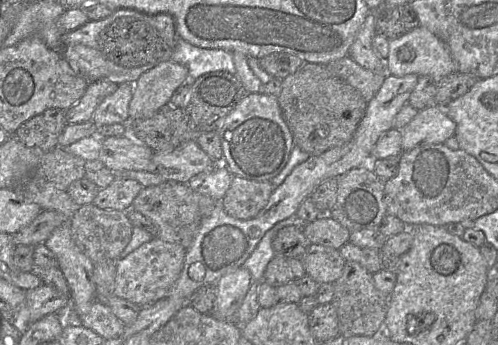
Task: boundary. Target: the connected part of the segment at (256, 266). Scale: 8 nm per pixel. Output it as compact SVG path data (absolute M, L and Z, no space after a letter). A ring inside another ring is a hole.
M293 214L289 218L278 222L273 228L265 233L243 266L250 271L253 277L253 282L264 281L264 274L267 265L276 256L273 249L273 240L276 233L285 226L299 226L303 228L306 225L307 224L301 220L297 214Z

